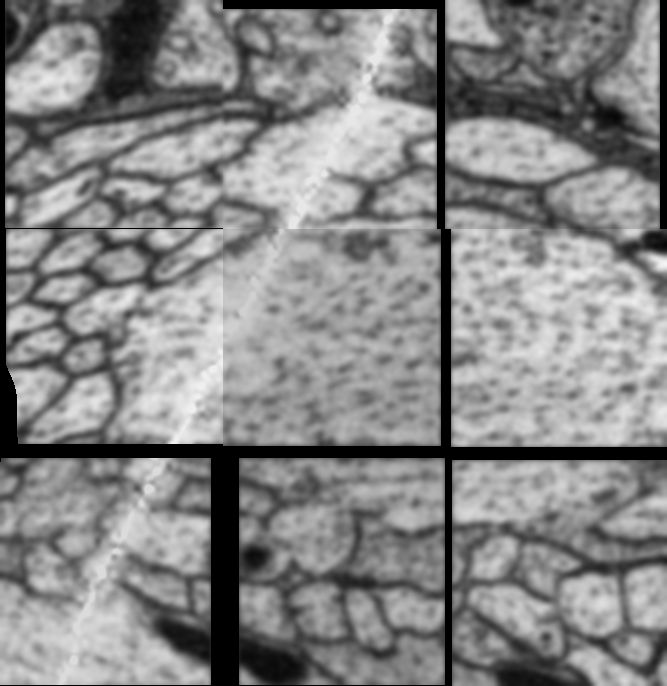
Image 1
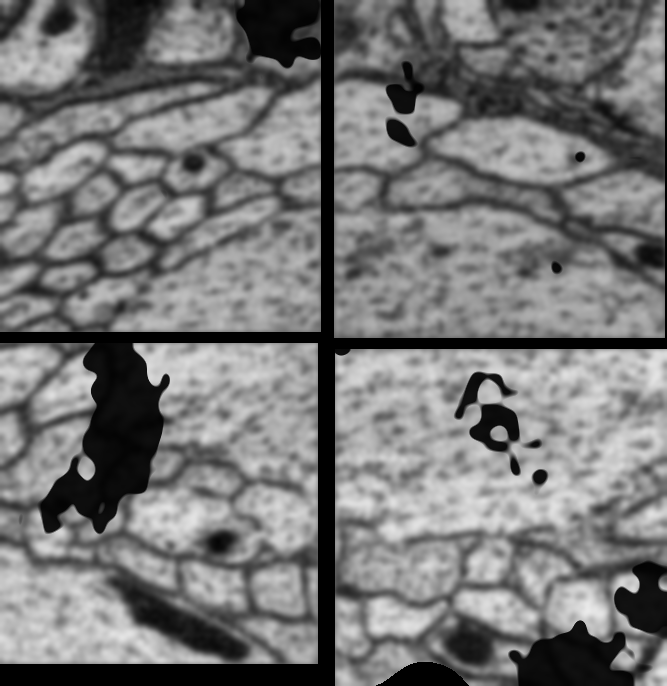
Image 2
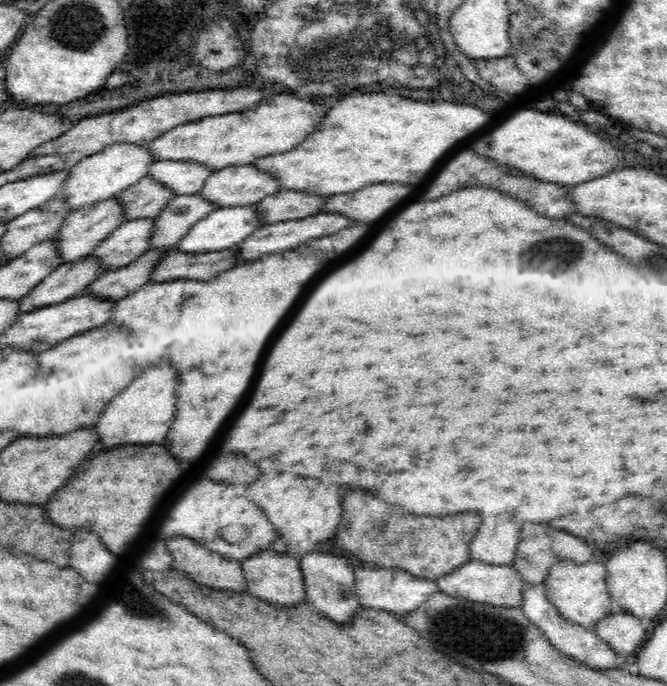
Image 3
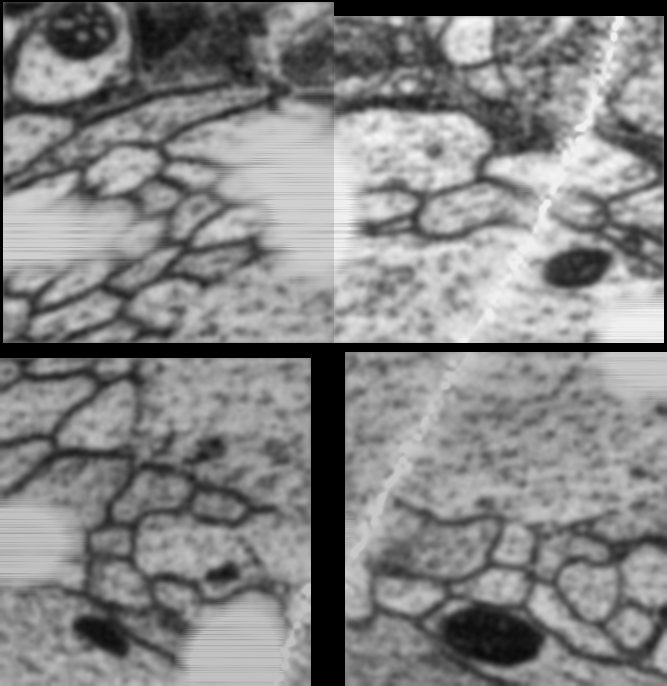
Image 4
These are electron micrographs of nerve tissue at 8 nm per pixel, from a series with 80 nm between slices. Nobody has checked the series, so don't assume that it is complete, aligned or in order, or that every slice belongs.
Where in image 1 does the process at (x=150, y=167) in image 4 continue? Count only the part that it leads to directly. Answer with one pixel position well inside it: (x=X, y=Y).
(x=50, y=205)

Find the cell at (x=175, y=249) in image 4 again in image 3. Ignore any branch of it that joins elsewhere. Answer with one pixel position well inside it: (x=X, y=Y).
(x=116, y=284)

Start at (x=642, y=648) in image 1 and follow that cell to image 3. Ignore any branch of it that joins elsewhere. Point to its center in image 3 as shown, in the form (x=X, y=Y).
(x=623, y=633)

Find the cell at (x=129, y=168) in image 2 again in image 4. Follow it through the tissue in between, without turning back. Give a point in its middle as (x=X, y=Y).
(x=196, y=176)

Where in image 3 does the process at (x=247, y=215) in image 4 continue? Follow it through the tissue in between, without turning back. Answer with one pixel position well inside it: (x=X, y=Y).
(x=225, y=228)

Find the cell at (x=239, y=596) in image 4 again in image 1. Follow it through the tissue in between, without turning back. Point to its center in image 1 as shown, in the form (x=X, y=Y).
(x=317, y=608)

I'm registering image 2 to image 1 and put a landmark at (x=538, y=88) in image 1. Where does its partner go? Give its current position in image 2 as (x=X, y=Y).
(x=539, y=90)

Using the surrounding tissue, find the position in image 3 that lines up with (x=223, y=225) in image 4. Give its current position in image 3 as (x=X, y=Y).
(x=228, y=224)

